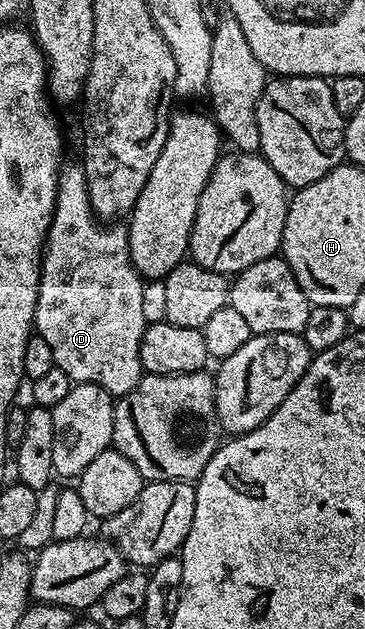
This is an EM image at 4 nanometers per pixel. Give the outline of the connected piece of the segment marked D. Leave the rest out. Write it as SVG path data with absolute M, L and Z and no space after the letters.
M65 165L60 171L60 179L56 185L56 207L52 213L52 223L48 229L48 237L44 240L44 251L40 263L40 283L38 284L38 300L36 301L36 321L34 323L35 333L46 340L51 354L54 355L54 366L62 368L66 376L70 376L73 384L78 382L93 382L98 384L107 394L119 396L129 394L140 382L142 377L142 367L140 365L140 345L144 335L145 321L142 316L142 288L145 279L140 277L140 273L132 266L130 252L128 251L128 227L124 224L105 224L101 219L92 213L90 196L86 188L86 176L83 165Z

